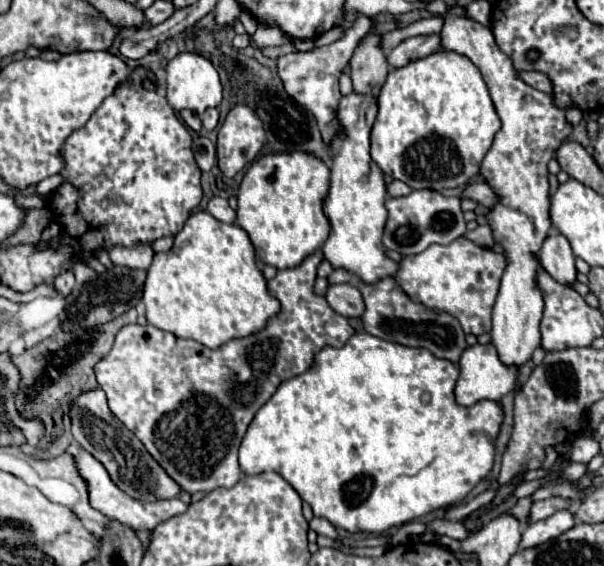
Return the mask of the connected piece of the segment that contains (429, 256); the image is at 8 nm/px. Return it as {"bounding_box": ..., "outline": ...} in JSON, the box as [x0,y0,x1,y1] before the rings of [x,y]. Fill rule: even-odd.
{"bounding_box":[395,236,503,336],"outline":[[[461,236],[449,246],[429,246],[429,250],[421,254],[403,258],[395,280],[411,300],[453,314],[461,322],[465,334],[479,336],[491,330],[491,308],[503,268],[503,254],[495,254]]]}

